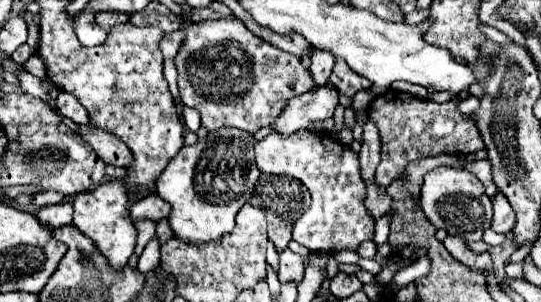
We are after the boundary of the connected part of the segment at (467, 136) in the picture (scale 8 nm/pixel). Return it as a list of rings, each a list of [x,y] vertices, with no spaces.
[[[389,90],[377,96],[369,104],[369,120],[375,122],[379,136],[381,136],[381,164],[375,172],[375,184],[385,190],[401,172],[407,162],[439,156],[439,154],[453,154],[453,152],[477,152],[481,150],[483,138],[471,120],[471,116],[459,112],[459,104],[467,100],[471,94],[469,90],[459,92],[445,104],[437,104],[433,100],[415,98],[407,92]]]

